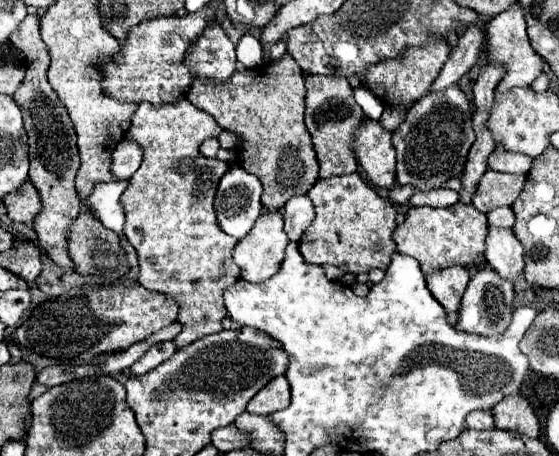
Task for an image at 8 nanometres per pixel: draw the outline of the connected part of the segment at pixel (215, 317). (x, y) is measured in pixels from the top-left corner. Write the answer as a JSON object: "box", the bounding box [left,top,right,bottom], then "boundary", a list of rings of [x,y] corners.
{"box":[120,98,240,348],"boundary":[[[186,98],[160,106],[152,106],[150,102],[138,104],[138,110],[132,116],[132,126],[126,132],[126,138],[132,138],[142,146],[144,160],[120,196],[120,204],[126,214],[124,236],[138,252],[138,282],[144,288],[160,292],[178,304],[178,322],[182,324],[182,332],[174,338],[178,348],[184,348],[194,340],[223,329],[222,318],[227,315],[223,292],[240,278],[240,268],[232,260],[236,240],[218,228],[212,206],[218,182],[230,164],[216,158],[206,158],[198,150],[204,140],[218,138],[220,132],[222,128],[216,124],[216,120],[192,106]]]}

